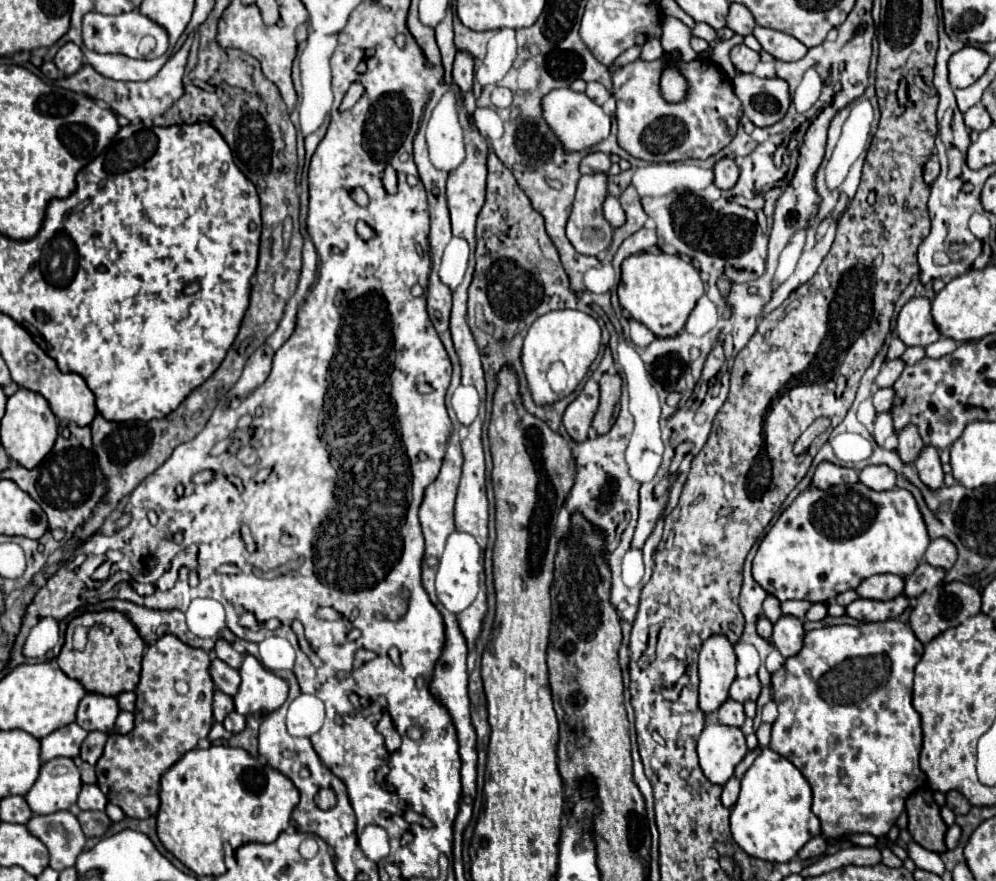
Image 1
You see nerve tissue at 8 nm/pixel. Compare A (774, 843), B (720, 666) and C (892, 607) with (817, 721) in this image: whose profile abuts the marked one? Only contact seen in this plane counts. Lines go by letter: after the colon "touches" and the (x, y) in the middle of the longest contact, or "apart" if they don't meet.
A: touches (805, 779)
B: apart
C: touches (881, 620)

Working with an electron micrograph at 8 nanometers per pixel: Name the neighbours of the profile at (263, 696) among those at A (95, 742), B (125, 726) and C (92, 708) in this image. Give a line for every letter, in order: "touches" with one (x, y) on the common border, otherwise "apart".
A: apart
B: apart
C: apart

